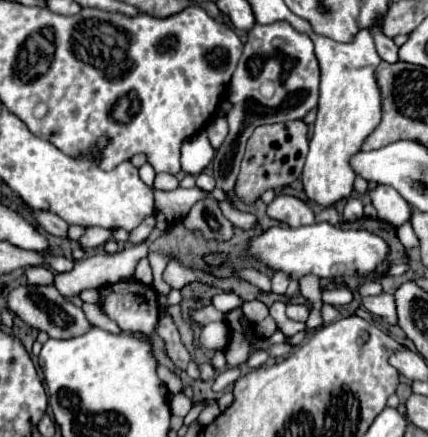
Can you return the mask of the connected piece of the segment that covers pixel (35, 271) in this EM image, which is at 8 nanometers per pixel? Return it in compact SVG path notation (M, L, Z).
M32 266L26 270L28 284L54 284L54 270L46 266Z

